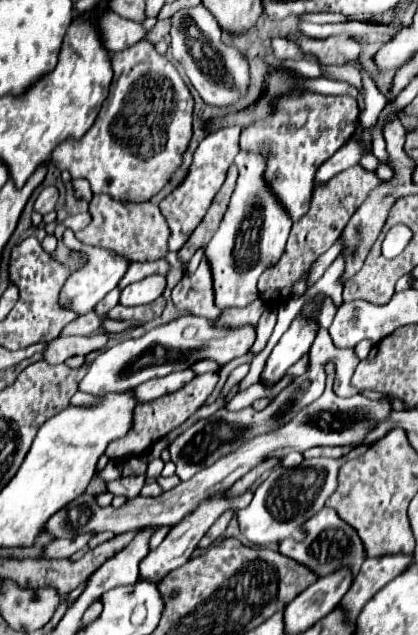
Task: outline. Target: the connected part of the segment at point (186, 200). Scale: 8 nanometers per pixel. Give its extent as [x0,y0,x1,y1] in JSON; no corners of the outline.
[160,126,240,250]

